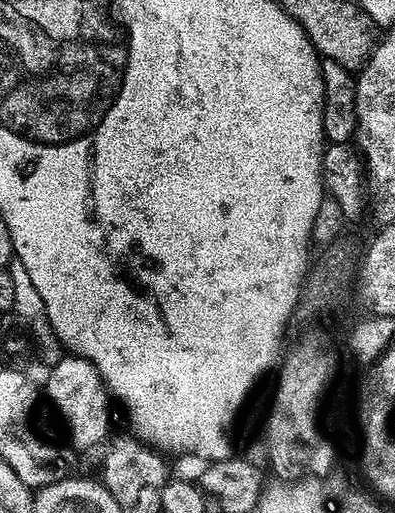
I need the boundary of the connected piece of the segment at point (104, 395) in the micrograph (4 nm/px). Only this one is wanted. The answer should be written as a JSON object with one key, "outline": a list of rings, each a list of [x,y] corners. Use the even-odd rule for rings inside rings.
{"outline":[[[67,354],[59,363],[49,368],[50,376],[46,379],[44,395],[50,398],[52,406],[58,410],[60,418],[66,422],[66,431],[70,434],[70,443],[86,451],[94,447],[102,438],[105,440],[110,431],[110,403],[105,383],[100,373],[91,365],[90,360],[82,359],[76,354]],[[106,435],[106,436],[105,436]]]}

